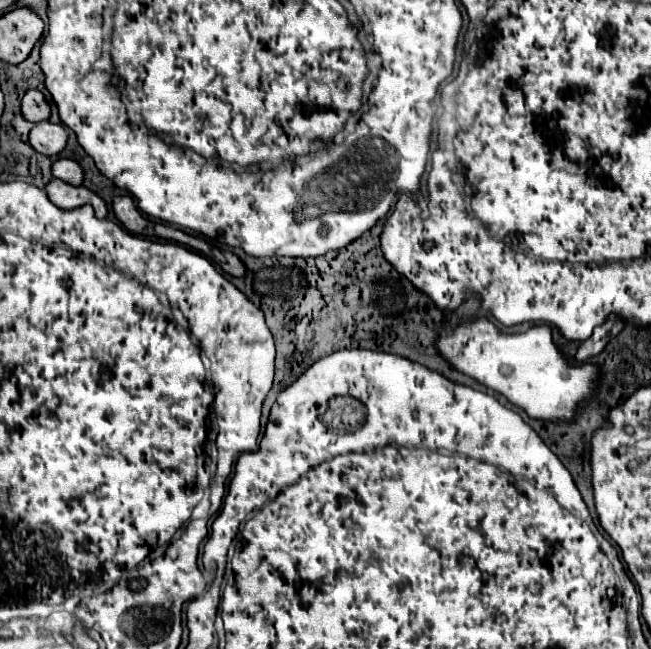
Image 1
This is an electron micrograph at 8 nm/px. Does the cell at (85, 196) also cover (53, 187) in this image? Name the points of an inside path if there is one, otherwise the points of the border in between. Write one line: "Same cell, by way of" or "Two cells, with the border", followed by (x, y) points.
Same cell, by way of (81, 201)

